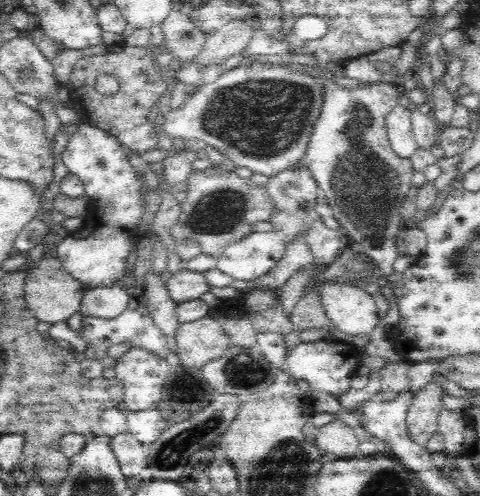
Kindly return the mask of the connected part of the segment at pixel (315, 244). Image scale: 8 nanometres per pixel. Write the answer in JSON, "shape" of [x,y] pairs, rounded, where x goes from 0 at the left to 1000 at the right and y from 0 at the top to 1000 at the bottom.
{"shape":[[[629,325],[625,331],[617,331],[613,343],[583,347],[579,355],[560,361],[554,381],[569,407],[567,431],[556,444],[563,448],[567,464],[525,468],[498,486],[467,498],[452,520],[450,544],[458,550],[488,567],[508,567],[515,571],[538,567],[575,544],[585,526],[598,516],[600,496],[613,492],[617,484],[631,484],[631,490],[644,500],[646,514],[650,514],[650,530],[671,536],[683,536],[698,528],[708,510],[727,496],[727,486],[715,466],[702,468],[681,458],[675,446],[671,446],[667,431],[658,425],[660,393],[667,387],[667,379],[658,361],[650,355],[650,345],[633,335]]]}

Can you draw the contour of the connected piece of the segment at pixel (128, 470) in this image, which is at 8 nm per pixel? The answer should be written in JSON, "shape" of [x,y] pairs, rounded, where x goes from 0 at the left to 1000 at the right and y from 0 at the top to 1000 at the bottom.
{"shape":[[[254,873],[235,879],[227,891],[254,956],[263,964],[283,964],[308,940],[302,901],[277,875]]]}

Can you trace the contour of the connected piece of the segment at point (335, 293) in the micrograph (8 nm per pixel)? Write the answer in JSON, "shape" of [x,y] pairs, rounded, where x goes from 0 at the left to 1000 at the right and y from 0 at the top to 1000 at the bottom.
{"shape":[[[675,573],[669,585],[671,611],[688,659],[727,677],[771,677],[794,653],[794,625],[758,583],[733,575]]]}

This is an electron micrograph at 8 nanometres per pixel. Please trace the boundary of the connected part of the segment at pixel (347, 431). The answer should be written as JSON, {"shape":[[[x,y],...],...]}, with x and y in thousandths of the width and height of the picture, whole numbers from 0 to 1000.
{"shape":[[[700,843],[663,863],[658,893],[660,903],[679,907],[681,915],[692,915],[700,923],[725,923],[748,911],[750,889],[731,859]]]}

